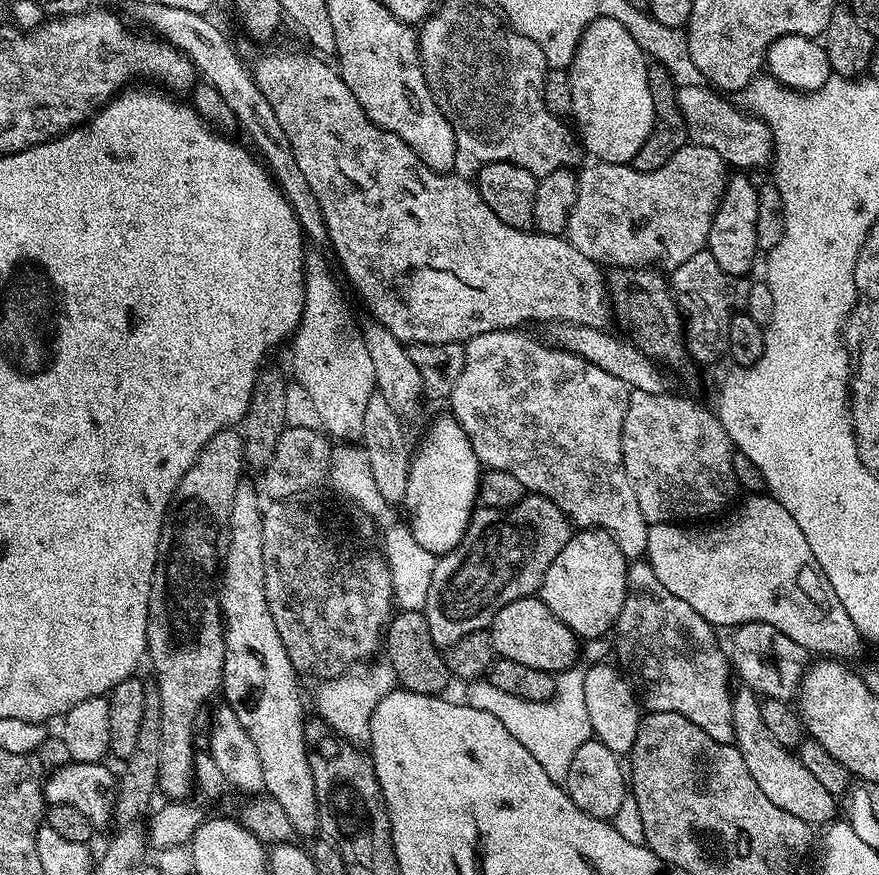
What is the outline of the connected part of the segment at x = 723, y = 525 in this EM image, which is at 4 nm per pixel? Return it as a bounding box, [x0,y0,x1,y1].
[646,494,862,658]

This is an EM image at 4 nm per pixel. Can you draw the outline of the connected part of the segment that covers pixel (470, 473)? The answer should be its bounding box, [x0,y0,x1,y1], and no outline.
[402,414,482,558]

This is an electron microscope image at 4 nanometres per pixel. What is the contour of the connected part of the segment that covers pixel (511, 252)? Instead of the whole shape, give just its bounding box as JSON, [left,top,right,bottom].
[251,48,613,346]

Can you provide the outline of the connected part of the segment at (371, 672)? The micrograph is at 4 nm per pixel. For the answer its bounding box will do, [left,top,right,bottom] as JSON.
[316,663,398,746]

